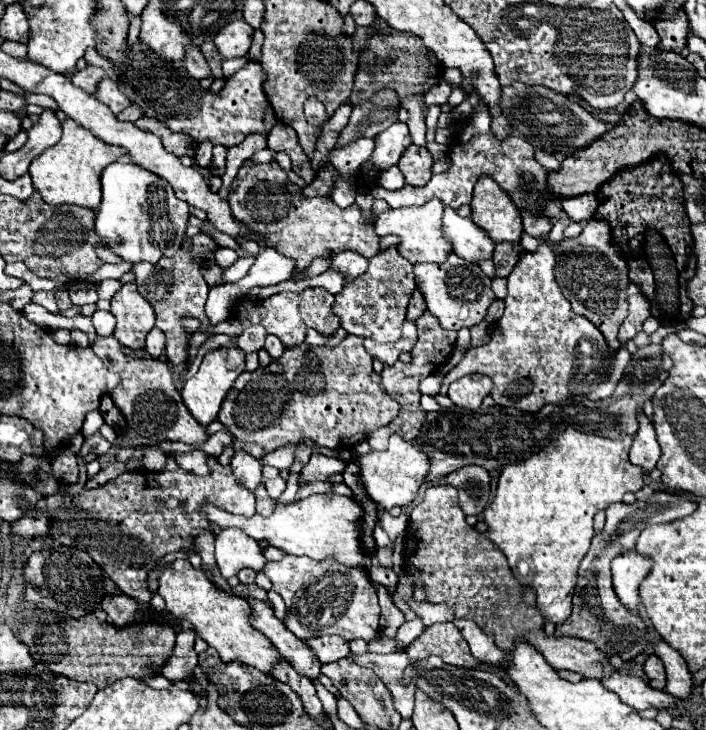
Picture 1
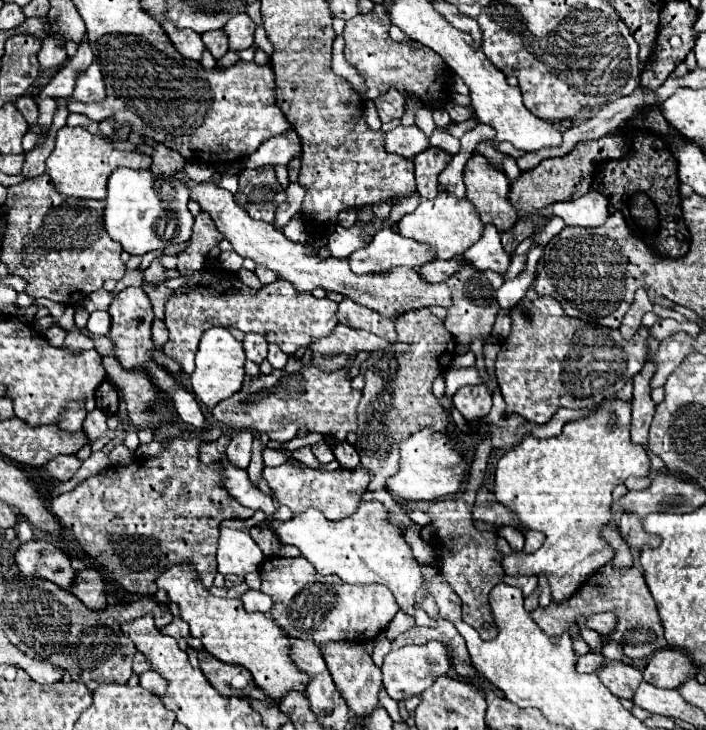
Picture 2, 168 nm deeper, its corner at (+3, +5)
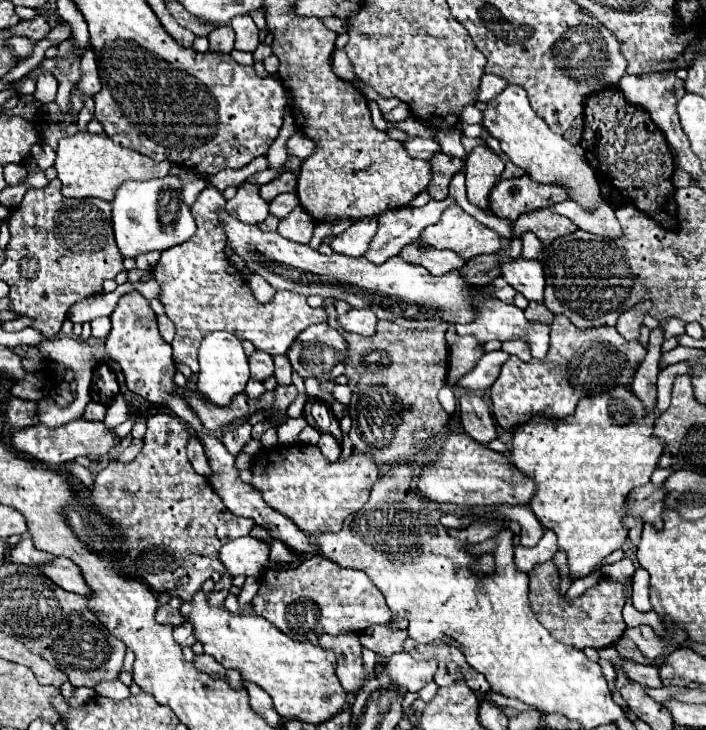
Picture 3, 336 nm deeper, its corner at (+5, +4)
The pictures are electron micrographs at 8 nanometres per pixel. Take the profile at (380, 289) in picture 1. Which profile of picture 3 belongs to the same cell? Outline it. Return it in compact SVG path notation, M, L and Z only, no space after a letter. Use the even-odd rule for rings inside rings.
M352 308L344 316L340 316L338 322L342 324L342 328L346 332L354 332L354 334L360 334L360 336L374 336L376 334L376 322L378 322L378 318L368 308L362 308L362 310Z

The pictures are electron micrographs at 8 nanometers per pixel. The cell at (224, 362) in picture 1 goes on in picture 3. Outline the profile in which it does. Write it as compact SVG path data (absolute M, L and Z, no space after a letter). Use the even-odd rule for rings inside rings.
M212 332L202 340L200 346L200 372L198 372L198 390L214 404L230 404L232 396L244 392L246 382L250 380L248 356L240 340L230 332Z

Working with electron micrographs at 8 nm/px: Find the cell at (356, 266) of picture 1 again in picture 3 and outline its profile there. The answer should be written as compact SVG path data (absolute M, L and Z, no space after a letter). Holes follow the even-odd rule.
M408 244L400 256L412 264L424 266L431 274L439 276L456 270L466 264L466 261L450 250L438 250L436 248L418 248L418 244Z

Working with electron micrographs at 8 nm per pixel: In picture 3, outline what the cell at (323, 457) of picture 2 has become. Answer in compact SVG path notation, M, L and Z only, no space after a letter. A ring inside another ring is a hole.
M324 434L322 438L320 438L320 442L318 442L318 448L322 450L322 454L328 458L328 460L338 460L340 458L340 452L342 452L342 448L340 448L340 440L336 440L332 434Z

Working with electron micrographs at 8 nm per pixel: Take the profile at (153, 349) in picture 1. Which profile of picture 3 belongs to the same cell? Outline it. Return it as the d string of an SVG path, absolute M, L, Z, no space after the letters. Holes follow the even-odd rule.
M158 316L158 326L160 326L160 334L166 342L170 342L174 338L174 324L166 318L166 316Z

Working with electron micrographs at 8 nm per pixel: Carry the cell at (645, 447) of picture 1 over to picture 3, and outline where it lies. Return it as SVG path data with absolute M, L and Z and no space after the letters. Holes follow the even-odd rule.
M656 328L650 332L650 344L648 344L648 354L644 358L644 362L638 366L636 374L634 374L634 382L632 382L632 392L644 402L644 406L648 410L654 408L656 404L656 376L660 372L658 368L658 360L662 356L660 346L664 342L664 330Z

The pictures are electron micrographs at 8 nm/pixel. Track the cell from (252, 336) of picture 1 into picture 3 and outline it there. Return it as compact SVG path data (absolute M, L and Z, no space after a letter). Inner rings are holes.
M256 350L256 352L250 356L250 370L252 370L252 378L254 378L254 380L258 380L258 382L268 380L268 378L274 374L272 356Z

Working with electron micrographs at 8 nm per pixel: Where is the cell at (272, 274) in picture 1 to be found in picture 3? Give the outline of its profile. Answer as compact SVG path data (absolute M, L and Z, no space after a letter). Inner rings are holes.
M250 274L250 276L246 278L246 282L248 282L248 286L250 286L250 290L252 290L254 298L256 298L256 302L260 302L260 304L270 302L270 300L274 298L274 294L276 294L276 290L274 290L262 276Z

